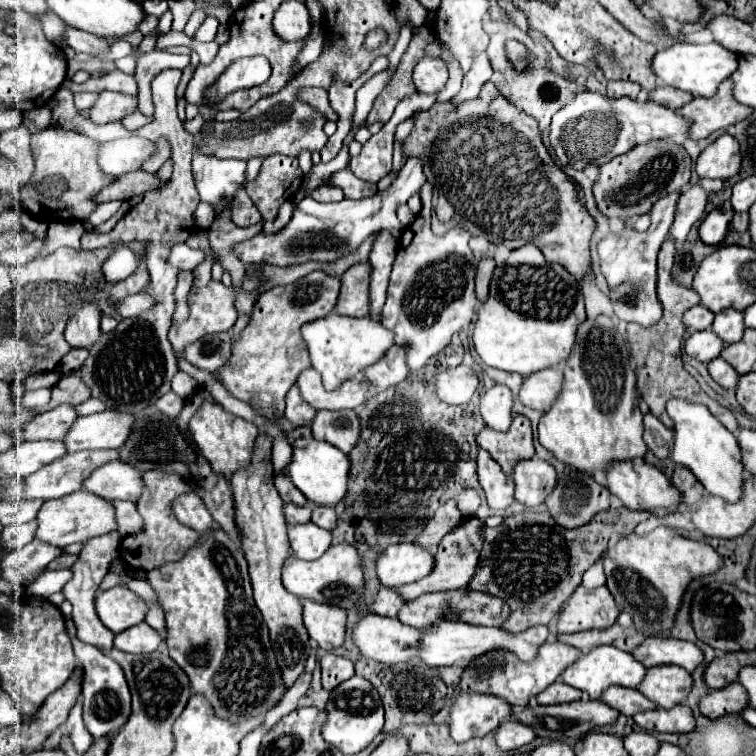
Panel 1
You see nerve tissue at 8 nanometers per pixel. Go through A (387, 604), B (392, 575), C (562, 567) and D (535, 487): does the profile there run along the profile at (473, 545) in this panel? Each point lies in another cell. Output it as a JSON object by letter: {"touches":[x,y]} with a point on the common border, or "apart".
{"A":{"touches":[397,594]},"B":{"touches":[418,579]},"C":{"touches":[478,557]},"D":"apart"}

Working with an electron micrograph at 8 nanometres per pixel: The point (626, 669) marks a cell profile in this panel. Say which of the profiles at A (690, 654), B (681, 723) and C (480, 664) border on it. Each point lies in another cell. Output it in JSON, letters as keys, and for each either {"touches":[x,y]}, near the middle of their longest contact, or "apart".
{"A":{"touches":[637,660]},"B":"apart","C":{"touches":[568,665]}}

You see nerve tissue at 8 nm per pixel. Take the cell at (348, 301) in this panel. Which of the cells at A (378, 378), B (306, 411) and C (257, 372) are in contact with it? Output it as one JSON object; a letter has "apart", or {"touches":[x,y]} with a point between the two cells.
{"A":"apart","B":"apart","C":{"touches":[337,294]}}

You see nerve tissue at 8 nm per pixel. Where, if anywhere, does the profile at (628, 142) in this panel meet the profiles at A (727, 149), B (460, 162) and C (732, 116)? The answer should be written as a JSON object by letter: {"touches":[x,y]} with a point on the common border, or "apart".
{"A":"apart","B":{"touches":[554,160]},"C":{"touches":[686,120]}}

